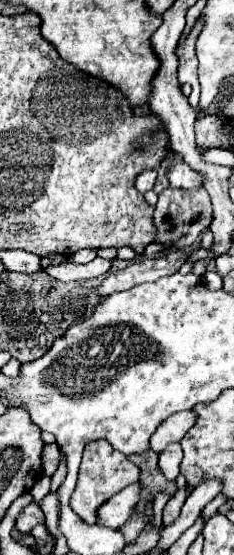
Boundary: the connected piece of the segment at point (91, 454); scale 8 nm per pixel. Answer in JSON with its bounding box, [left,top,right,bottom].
[70,440,142,524]

